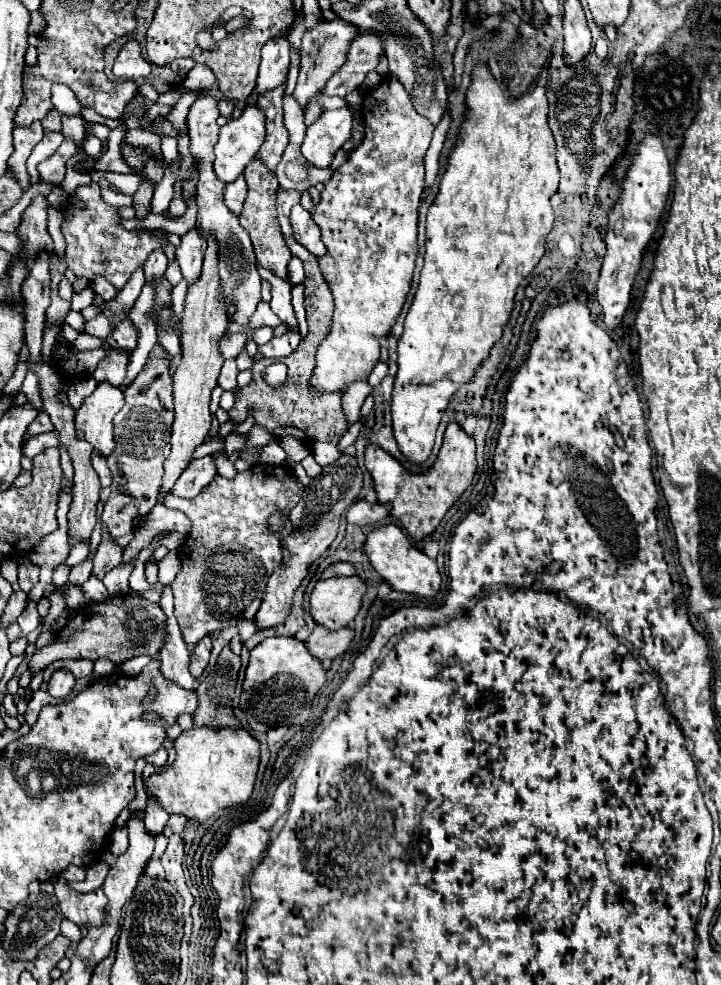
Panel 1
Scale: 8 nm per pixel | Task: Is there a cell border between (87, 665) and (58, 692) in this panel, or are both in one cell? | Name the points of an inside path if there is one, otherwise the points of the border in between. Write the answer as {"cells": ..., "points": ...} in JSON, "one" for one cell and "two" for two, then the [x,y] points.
{"cells":"two","points":[[48,683],[49,680],[51,680],[51,674],[53,674],[54,671],[60,669],[70,670],[76,676],[76,678]]}

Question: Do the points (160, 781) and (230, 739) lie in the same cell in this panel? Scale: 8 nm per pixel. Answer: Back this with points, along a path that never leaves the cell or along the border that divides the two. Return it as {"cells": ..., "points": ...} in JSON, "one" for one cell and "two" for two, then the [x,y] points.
{"cells":"one","points":[[184,778],[213,747]]}

